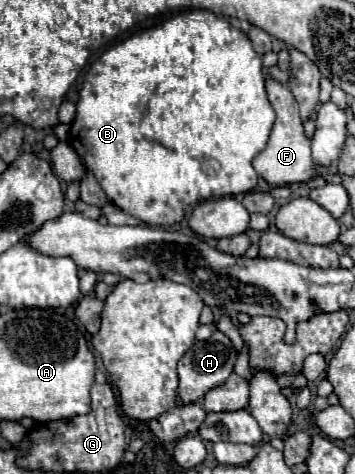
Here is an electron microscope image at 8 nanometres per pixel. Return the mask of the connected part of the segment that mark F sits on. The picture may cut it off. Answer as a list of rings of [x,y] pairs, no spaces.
[[[266,77],[266,95],[276,113],[276,123],[272,127],[266,149],[254,157],[254,169],[262,179],[266,179],[274,187],[290,185],[290,183],[304,183],[310,177],[314,177],[316,165],[310,155],[310,139],[304,135],[304,125],[298,115],[298,103],[292,97],[288,87],[284,87],[278,81],[272,81],[270,77]]]

